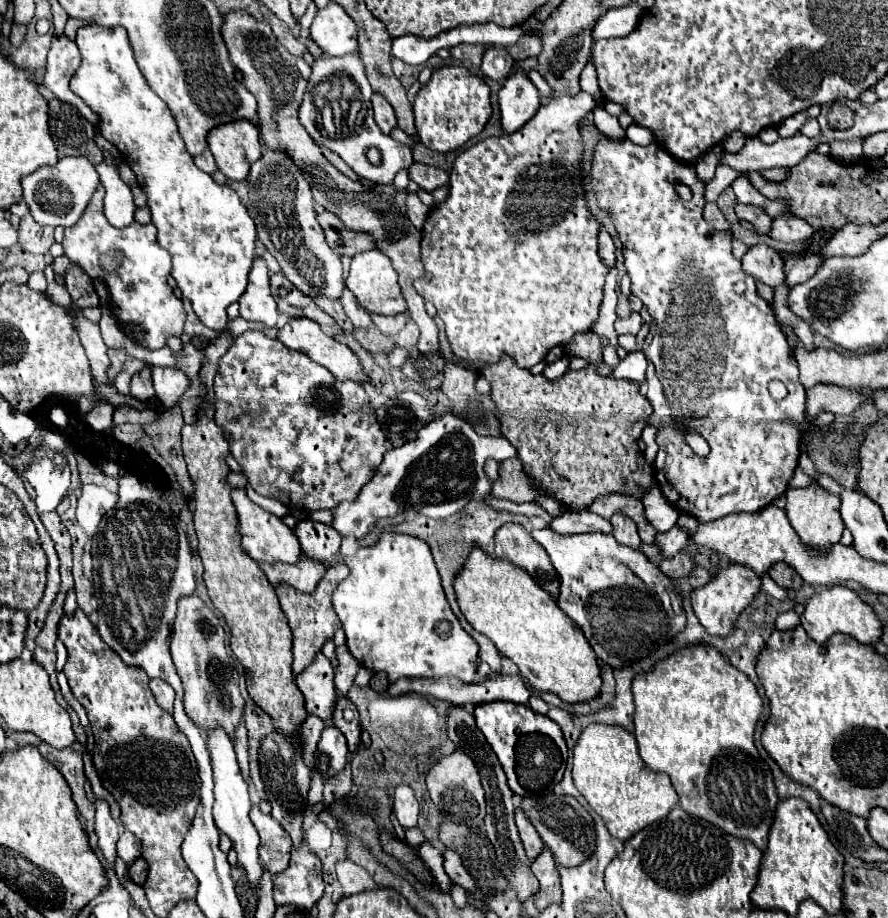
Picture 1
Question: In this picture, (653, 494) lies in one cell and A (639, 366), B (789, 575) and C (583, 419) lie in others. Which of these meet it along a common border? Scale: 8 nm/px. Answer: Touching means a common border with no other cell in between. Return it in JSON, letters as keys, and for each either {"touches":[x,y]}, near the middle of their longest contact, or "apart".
{"A":"apart","B":"apart","C":{"touches":[647,490]}}

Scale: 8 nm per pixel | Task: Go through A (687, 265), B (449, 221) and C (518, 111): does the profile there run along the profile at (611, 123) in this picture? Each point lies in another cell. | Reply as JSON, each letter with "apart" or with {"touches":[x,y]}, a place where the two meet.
{"A":{"touches":[613,139]},"B":{"touches":[594,109]},"C":"apart"}

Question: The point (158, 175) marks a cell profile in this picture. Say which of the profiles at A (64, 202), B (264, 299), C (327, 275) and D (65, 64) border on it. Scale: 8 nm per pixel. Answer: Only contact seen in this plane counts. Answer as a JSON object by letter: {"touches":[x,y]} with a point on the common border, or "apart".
{"A":"apart","B":{"touches":[248,278]},"C":{"touches":[251,219]},"D":{"touches":[78,95]}}

